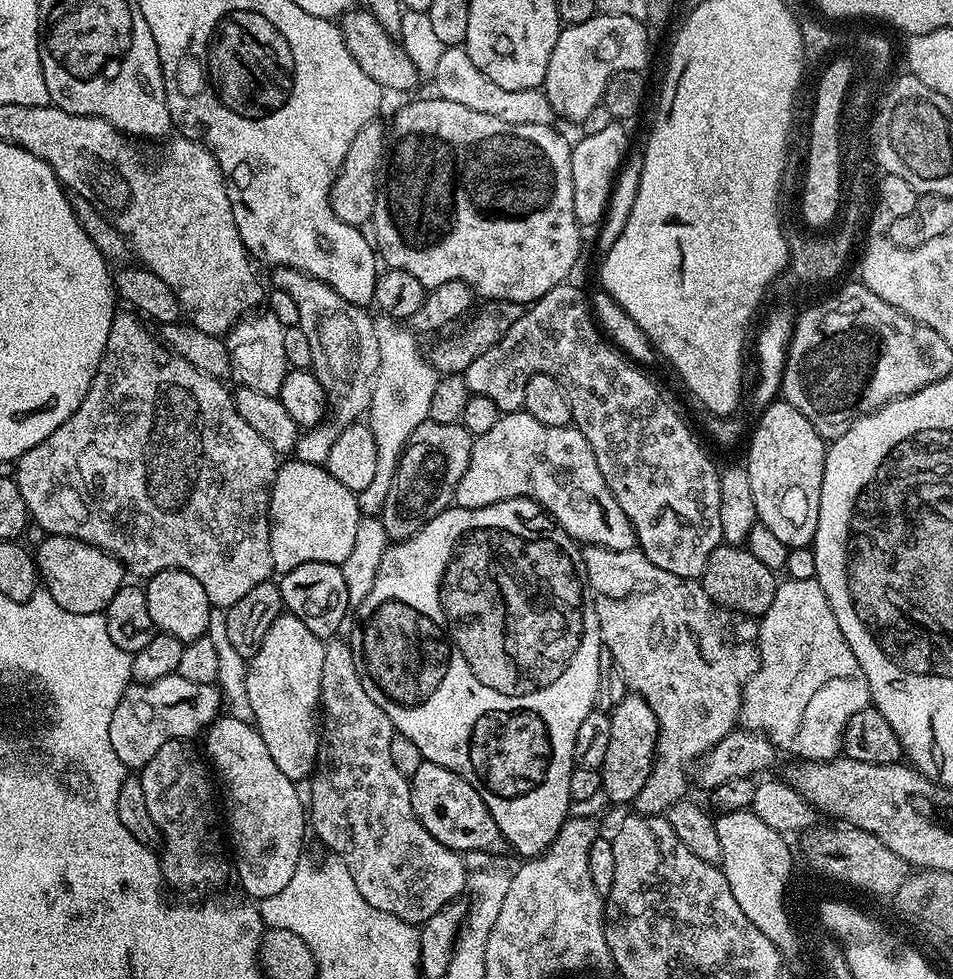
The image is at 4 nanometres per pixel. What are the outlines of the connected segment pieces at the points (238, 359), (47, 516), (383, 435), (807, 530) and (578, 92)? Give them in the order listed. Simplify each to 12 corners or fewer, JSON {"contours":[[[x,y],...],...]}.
{"contours":[[[267,310],[226,333],[235,379],[279,393],[289,372],[282,322]],[[117,311],[14,464],[33,525],[213,609],[273,575],[278,453]],[[375,321],[378,370],[366,423],[378,442],[370,486],[379,516],[438,379],[403,323]],[[787,402],[760,416],[746,467],[756,519],[816,537],[826,441]],[[599,13],[563,27],[542,90],[579,124],[609,78],[643,71],[647,25]]]}

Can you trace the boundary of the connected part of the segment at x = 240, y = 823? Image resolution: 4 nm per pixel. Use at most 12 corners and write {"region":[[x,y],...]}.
{"region":[[255,723],[203,733],[234,876],[259,902],[305,855],[306,809]]}

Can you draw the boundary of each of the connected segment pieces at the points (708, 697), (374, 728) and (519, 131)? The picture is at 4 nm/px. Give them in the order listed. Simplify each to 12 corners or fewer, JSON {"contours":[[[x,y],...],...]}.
{"contours":[[[636,548],[583,549],[603,647],[658,718],[664,816],[737,727],[760,625]],[[352,645],[322,654],[310,828],[419,926],[470,880],[414,814]],[[400,108],[370,221],[425,290],[531,306],[580,256],[572,144]]]}

